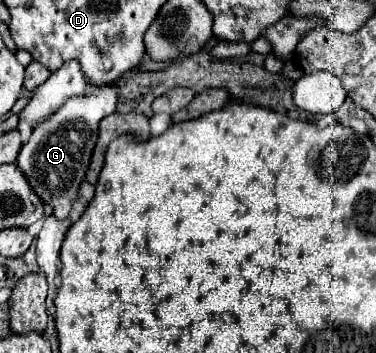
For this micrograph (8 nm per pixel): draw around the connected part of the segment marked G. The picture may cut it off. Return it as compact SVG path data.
M108 85L102 89L88 89L84 97L66 101L58 113L34 129L28 143L24 143L20 149L18 167L28 177L36 195L46 205L52 205L52 213L56 217L68 217L72 211L72 201L76 199L78 187L84 181L84 173L96 143L98 123L116 111L118 91L120 89L116 89L116 85Z

